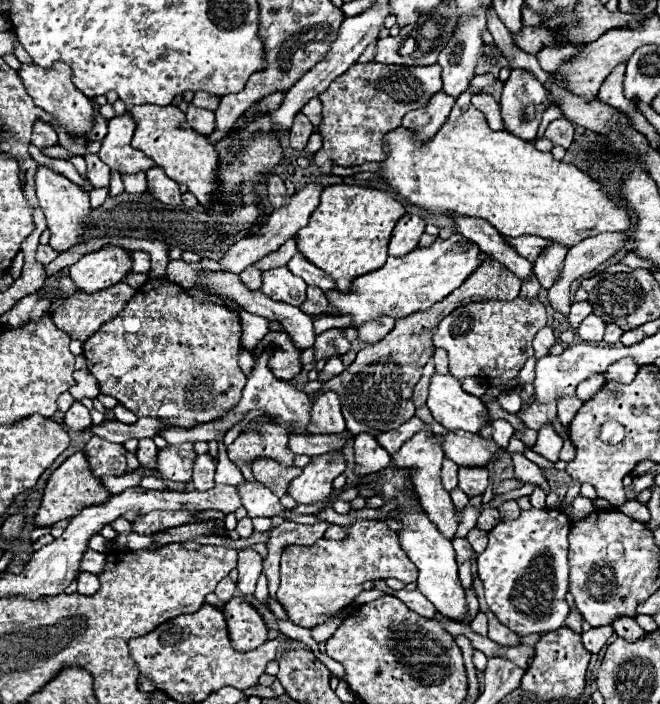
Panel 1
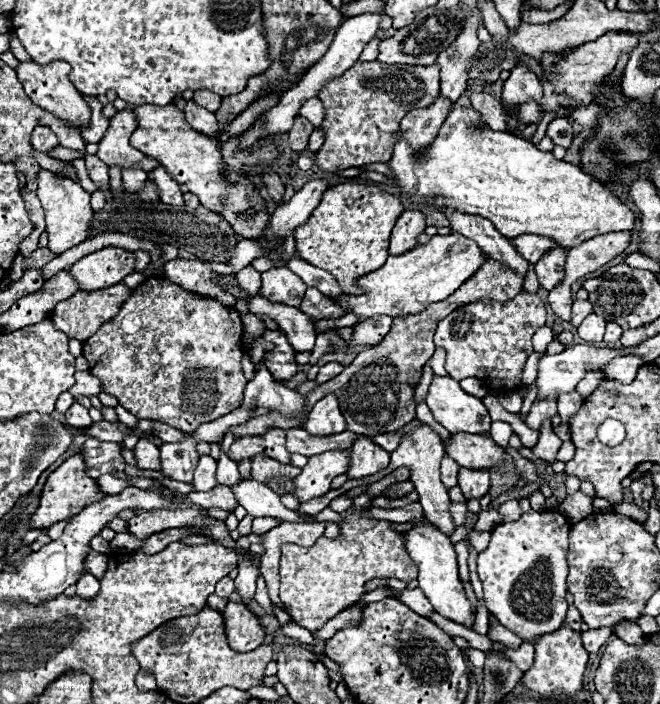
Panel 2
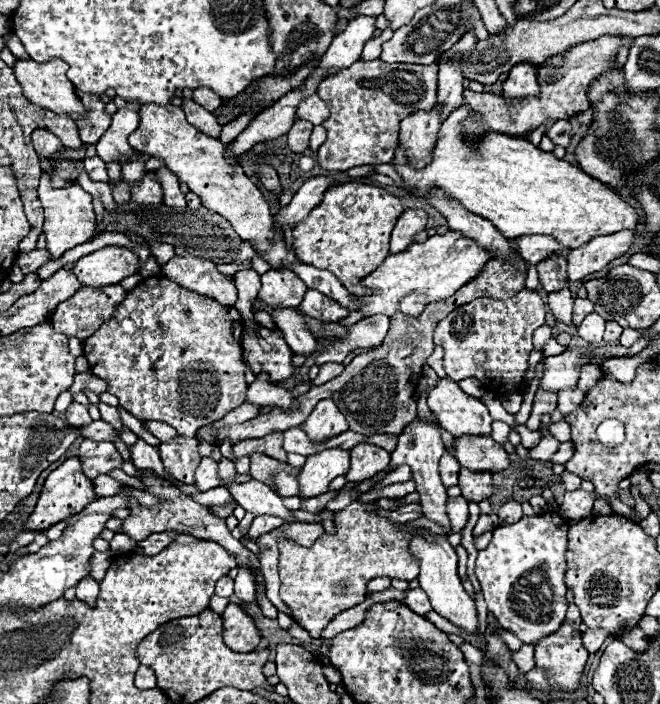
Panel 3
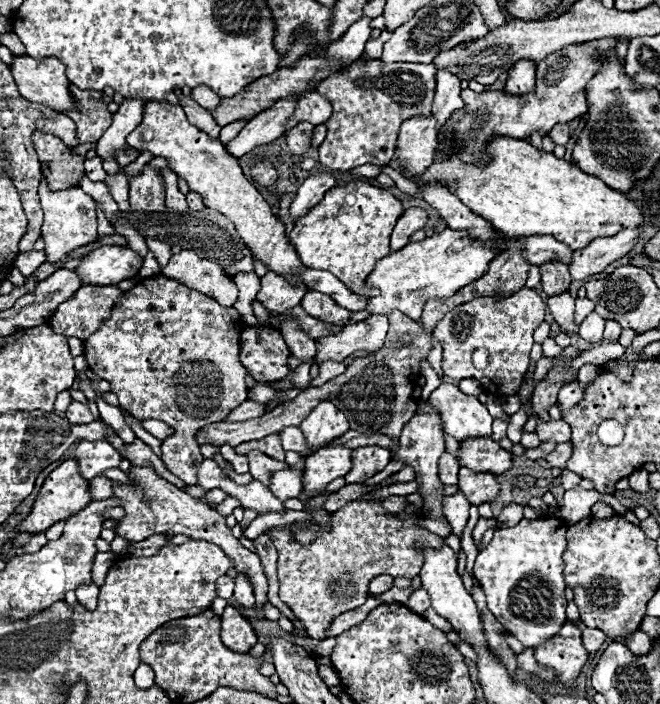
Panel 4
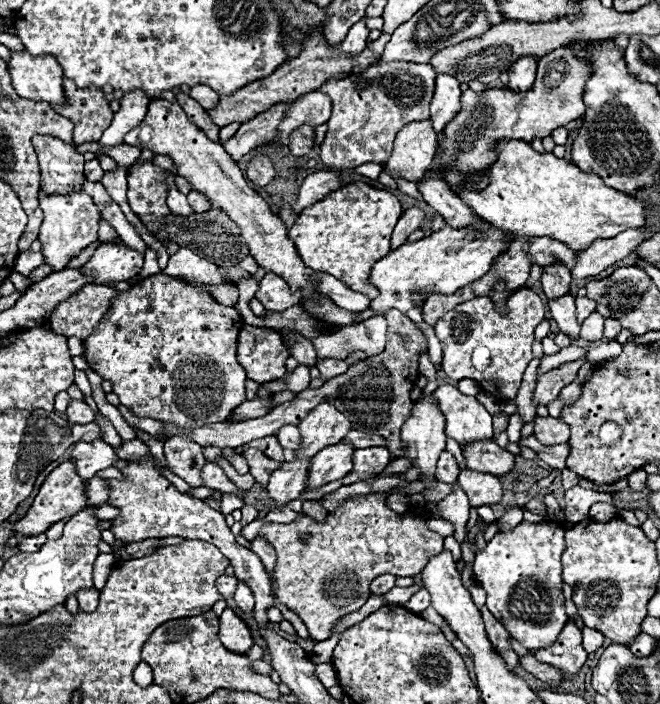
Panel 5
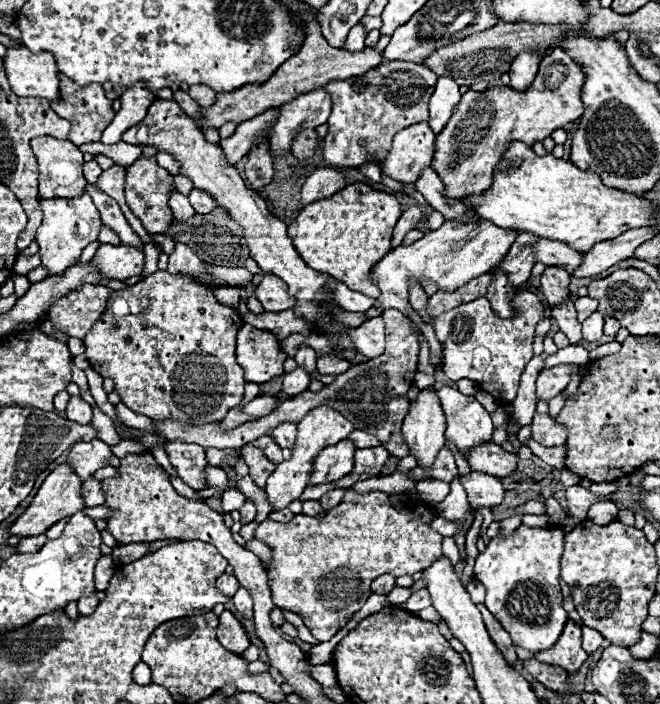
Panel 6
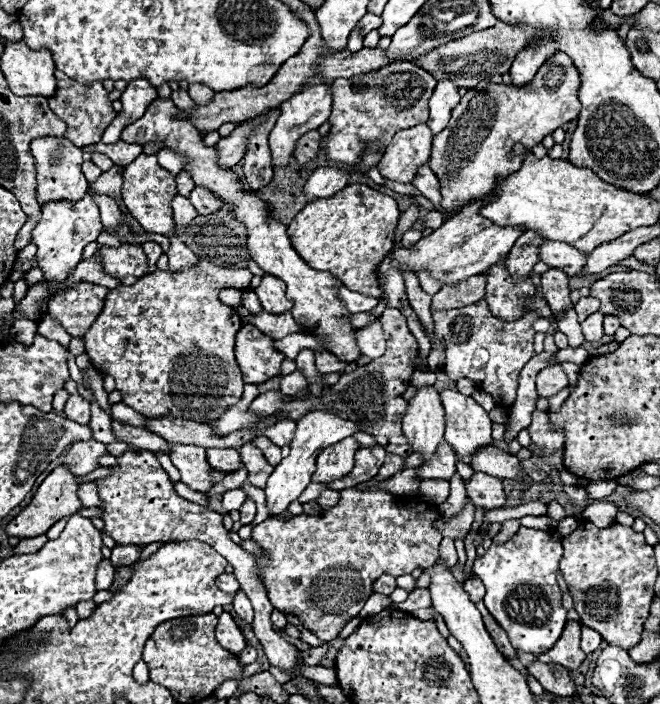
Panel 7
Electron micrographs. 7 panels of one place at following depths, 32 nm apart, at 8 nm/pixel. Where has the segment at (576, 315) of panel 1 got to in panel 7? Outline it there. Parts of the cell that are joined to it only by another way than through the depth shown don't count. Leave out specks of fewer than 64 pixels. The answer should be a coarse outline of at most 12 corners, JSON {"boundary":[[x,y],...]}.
{"boundary":[[580,298],[574,304],[578,322],[598,312],[596,298]]}

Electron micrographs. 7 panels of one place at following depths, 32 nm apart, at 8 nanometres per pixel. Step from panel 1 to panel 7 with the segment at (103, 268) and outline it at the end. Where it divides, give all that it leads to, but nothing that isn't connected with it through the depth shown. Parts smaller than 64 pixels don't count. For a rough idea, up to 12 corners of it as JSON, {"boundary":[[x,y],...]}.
{"boundary":[[100,246],[104,272],[114,278],[142,278],[146,254],[138,246]]}

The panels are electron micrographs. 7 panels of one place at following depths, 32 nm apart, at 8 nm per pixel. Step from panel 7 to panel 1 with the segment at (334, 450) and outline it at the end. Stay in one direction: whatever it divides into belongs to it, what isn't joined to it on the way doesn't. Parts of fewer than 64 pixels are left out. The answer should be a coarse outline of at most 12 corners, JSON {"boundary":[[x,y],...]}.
{"boundary":[[342,454],[314,456],[286,494],[322,504],[346,470]]}

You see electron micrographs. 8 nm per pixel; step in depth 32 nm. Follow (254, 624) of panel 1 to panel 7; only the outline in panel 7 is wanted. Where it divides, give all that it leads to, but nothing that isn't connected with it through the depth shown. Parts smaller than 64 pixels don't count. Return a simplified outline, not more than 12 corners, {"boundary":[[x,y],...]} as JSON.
{"boundary":[[228,612],[220,614],[216,640],[234,654],[248,646]]}

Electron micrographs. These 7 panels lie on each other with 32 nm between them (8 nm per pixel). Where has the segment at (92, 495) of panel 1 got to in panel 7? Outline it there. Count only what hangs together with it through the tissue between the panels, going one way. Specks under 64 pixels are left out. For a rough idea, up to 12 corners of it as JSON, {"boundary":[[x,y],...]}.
{"boundary":[[58,466],[8,524],[18,538],[46,534],[82,508],[76,476]]}

